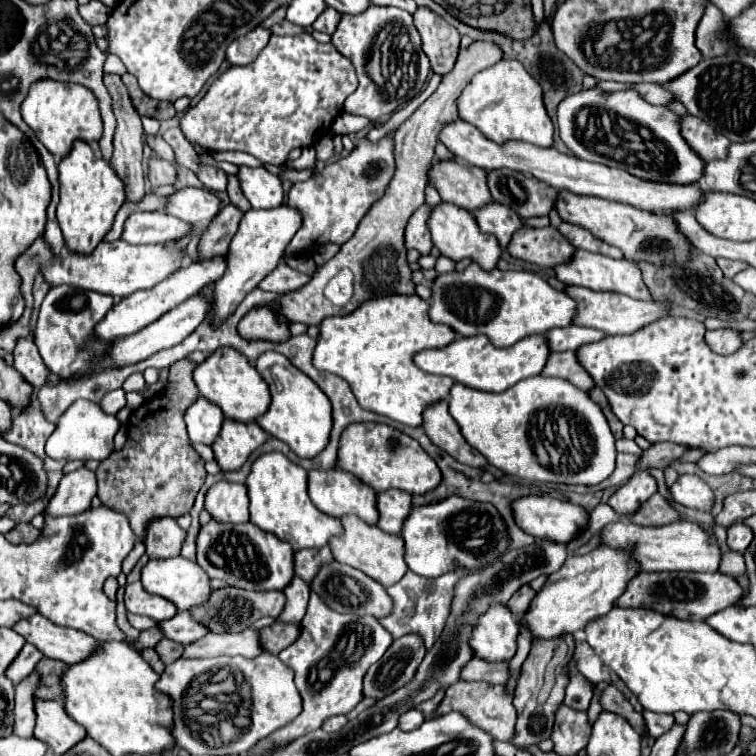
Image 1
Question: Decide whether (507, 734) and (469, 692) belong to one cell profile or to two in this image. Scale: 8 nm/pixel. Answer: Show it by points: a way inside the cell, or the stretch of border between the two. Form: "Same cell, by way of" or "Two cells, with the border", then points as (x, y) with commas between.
Same cell, by way of (486, 722)

